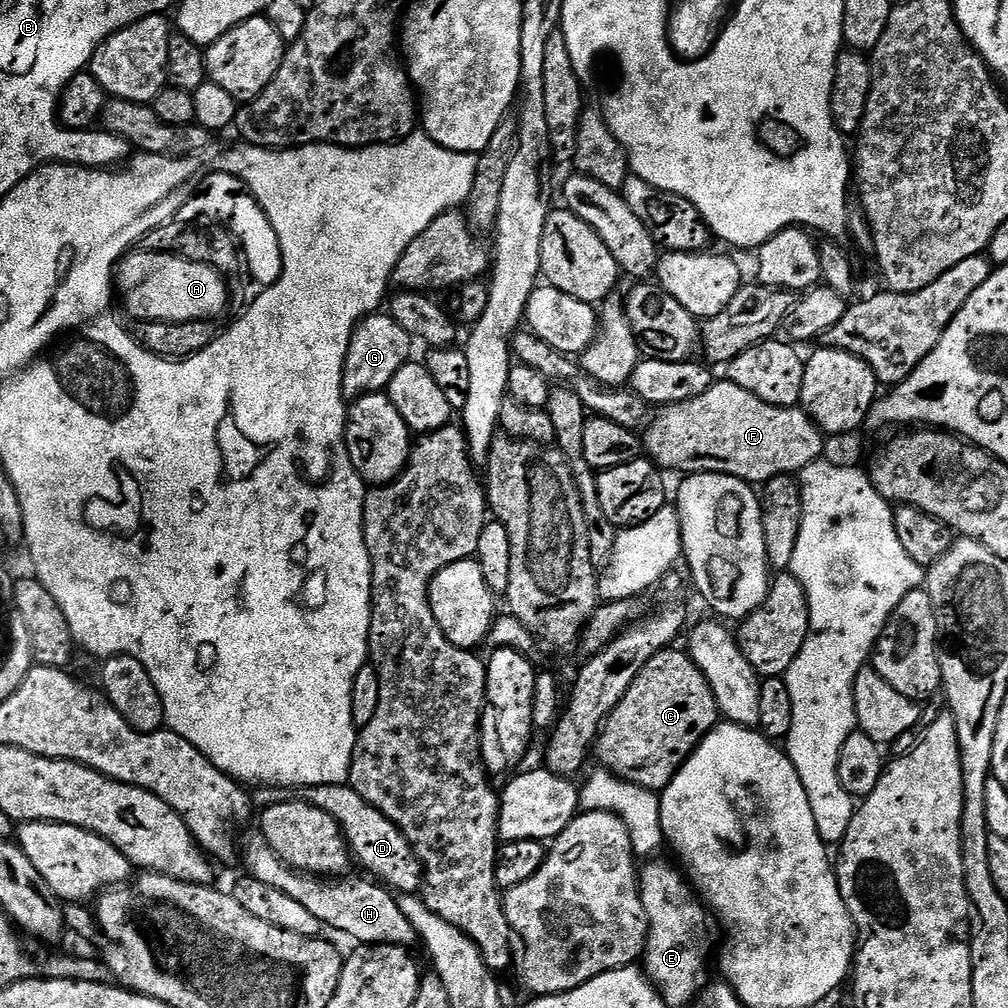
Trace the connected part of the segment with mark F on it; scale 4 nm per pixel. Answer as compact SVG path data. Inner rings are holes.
M726 378L717 379L698 398L665 404L657 412L660 413L657 416L655 413L643 429L643 451L661 469L673 468L679 474L717 472L745 480L749 486L763 486L775 476L799 474L803 468L825 455L825 433L817 428L816 423L803 410L799 407L779 408L763 404L761 400L754 398L754 394L742 390L742 386L734 386L734 382Z

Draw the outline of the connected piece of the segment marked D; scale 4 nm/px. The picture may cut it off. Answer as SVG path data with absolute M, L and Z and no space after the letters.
M347 783L323 784L303 789L302 799L307 804L326 810L344 832L349 853L365 868L369 877L375 878L383 887L396 894L417 895L424 887L424 864L418 857L406 834L386 818L370 802L366 802Z

